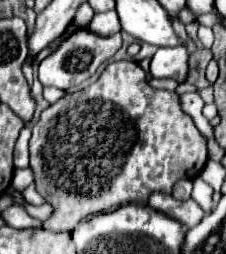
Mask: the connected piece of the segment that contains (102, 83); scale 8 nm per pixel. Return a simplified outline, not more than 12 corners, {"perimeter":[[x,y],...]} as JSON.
{"perimeter":[[134,60],[32,126],[46,230],[194,180],[208,138]]}

